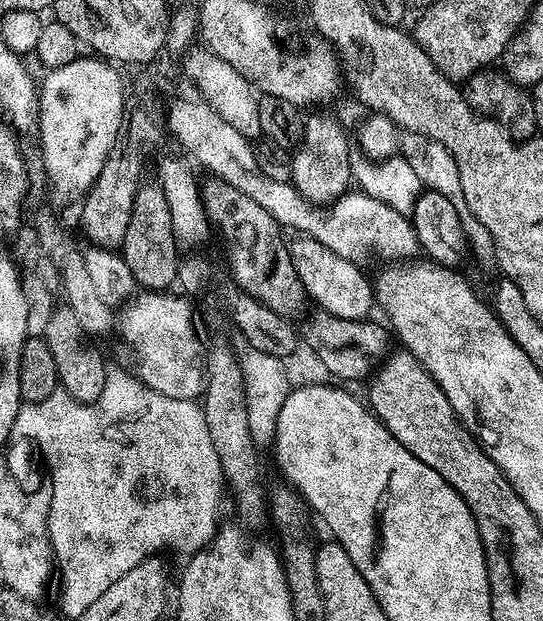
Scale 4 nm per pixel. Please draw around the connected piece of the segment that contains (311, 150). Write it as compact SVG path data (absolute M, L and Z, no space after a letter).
M314 111L302 123L302 140L293 150L290 181L294 188L315 203L329 203L341 197L350 185L350 141L334 117L325 117L322 111Z

